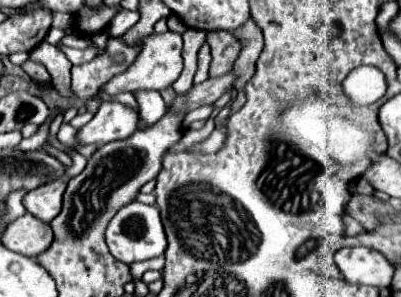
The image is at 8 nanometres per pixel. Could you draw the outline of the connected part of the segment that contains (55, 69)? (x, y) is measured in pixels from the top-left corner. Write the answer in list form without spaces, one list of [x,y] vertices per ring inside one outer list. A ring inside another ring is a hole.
[[[43,40],[37,48],[33,48],[29,58],[33,62],[43,64],[49,70],[49,74],[53,78],[53,86],[59,90],[59,94],[63,98],[67,98],[67,100],[73,98],[73,92],[69,90],[69,86],[71,86],[71,74],[69,74],[71,62],[67,60],[67,56],[57,46]]]

